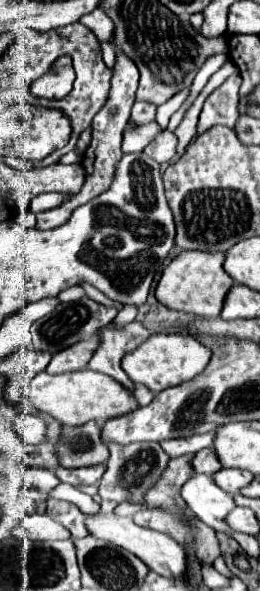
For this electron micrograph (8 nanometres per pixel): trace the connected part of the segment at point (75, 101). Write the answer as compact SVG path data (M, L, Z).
M80 22L68 24L68 54L72 56L72 68L76 72L76 80L74 80L74 88L68 96L60 98L60 100L42 100L36 104L42 104L46 108L58 108L62 110L70 122L72 122L72 138L66 144L66 152L74 150L78 136L82 134L82 130L90 128L94 114L98 114L98 110L102 108L102 104L108 100L108 92L110 92L110 80L112 78L112 70L110 70L102 59L100 44L96 40L96 36L84 28Z

